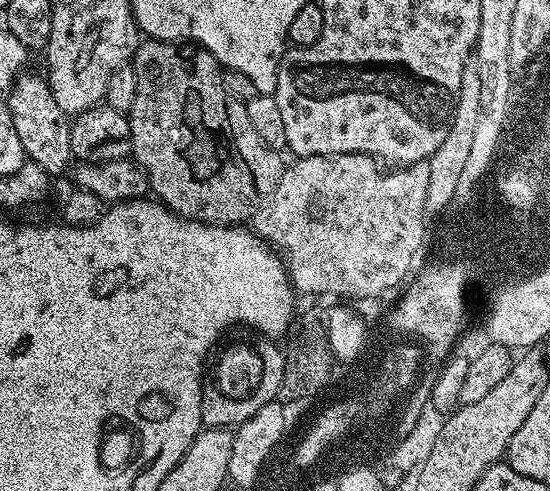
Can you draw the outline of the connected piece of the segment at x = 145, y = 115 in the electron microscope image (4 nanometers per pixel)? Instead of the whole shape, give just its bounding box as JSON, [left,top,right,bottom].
[126,41,285,224]

